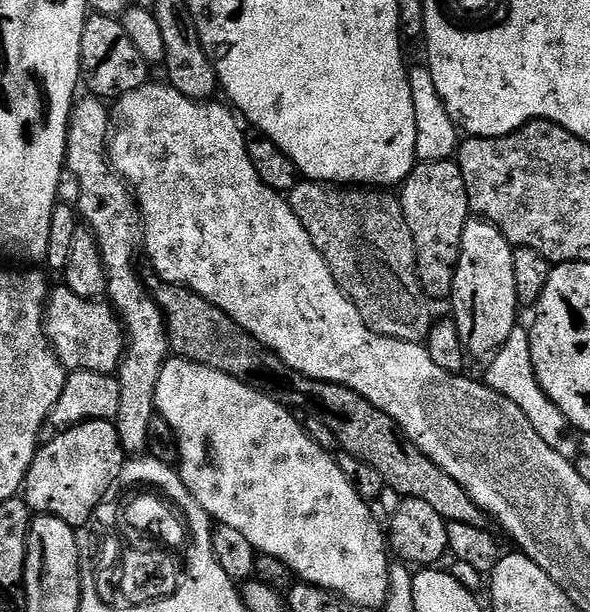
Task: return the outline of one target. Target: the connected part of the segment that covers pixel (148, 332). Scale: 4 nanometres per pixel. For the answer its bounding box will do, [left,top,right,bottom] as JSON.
[65,95,170,455]

